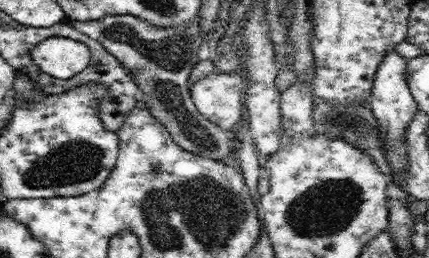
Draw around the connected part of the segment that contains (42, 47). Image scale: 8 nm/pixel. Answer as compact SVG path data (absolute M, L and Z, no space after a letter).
M48 37L32 47L30 56L44 73L68 79L88 67L91 51L85 43L69 37Z

